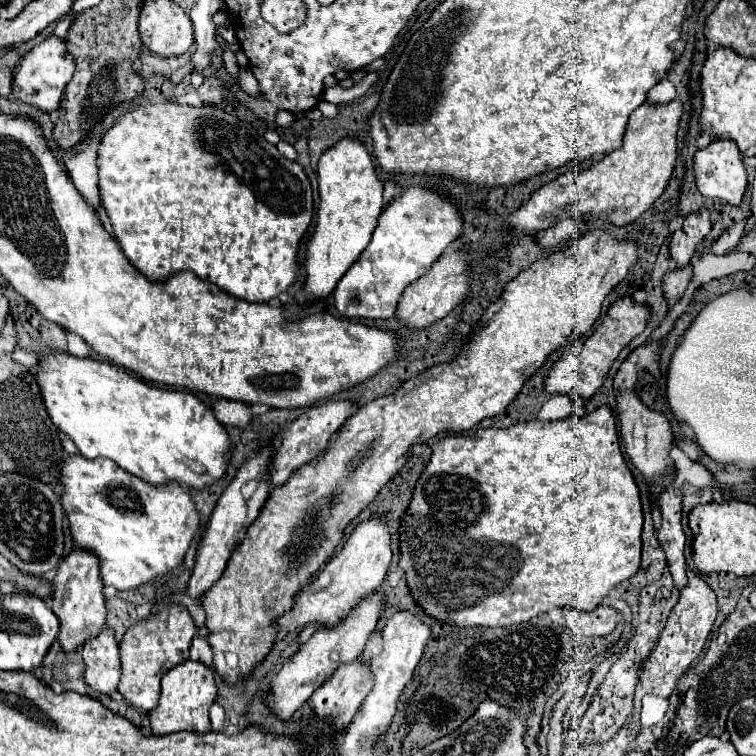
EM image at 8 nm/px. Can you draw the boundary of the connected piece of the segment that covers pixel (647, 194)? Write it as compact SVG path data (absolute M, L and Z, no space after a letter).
M680 99L670 103L644 103L640 105L628 121L624 135L624 145L604 159L592 163L584 171L568 171L566 175L556 177L548 185L540 187L528 203L524 203L508 221L518 229L530 235L544 231L552 223L564 217L580 215L600 221L610 221L614 225L626 225L638 219L666 189L676 157L678 157L678 127L680 117L684 115L684 105Z

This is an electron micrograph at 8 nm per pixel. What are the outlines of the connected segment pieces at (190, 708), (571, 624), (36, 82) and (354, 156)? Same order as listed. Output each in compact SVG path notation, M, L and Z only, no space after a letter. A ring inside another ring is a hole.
M184 661L176 667L172 667L162 677L162 695L160 703L154 711L150 711L150 729L154 735L166 735L176 731L196 731L206 733L210 731L210 719L208 709L216 701L216 679L212 667L200 663L200 661Z
M600 605L594 611L564 609L566 627L576 635L608 635L614 631L620 611L614 607Z
M56 37L44 39L32 51L28 51L14 73L14 99L20 103L28 103L44 113L54 113L60 107L60 99L64 93L66 83L72 79L74 73L74 59L66 51L66 43Z
M356 135L340 139L334 147L322 153L318 163L318 181L320 209L316 231L308 241L306 251L306 287L296 295L300 303L328 297L334 291L340 277L370 243L370 235L376 229L376 221L382 211L384 181L378 177L368 149Z

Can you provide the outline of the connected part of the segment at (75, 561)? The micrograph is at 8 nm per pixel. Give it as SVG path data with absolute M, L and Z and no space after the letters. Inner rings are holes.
M72 549L62 563L58 565L58 573L52 581L54 597L52 597L52 611L60 619L60 635L58 641L66 651L74 651L86 639L98 635L104 629L106 621L106 601L104 601L104 583L100 581L100 561L96 561L94 553L86 549Z

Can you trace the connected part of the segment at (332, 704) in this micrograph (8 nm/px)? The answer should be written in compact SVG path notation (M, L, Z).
M360 659L348 661L346 665L340 665L340 669L336 669L336 673L332 673L332 677L328 677L328 681L324 681L324 685L320 685L320 689L316 689L312 693L310 705L312 705L316 717L330 717L334 721L336 729L342 731L352 721L352 717L356 715L360 703L370 693L370 689L372 689L370 663L364 663Z

